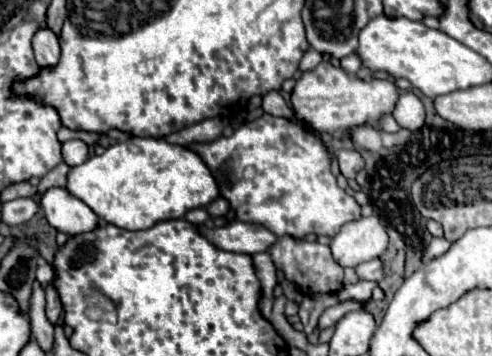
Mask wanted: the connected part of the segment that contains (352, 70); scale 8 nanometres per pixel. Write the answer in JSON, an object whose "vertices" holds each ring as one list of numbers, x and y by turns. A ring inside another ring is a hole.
{"vertices":[[351,54,351,56,345,56,343,60,341,60,341,68,345,70,345,72,349,72,349,74,357,74,363,66,361,66,361,58,357,56,357,54]]}

